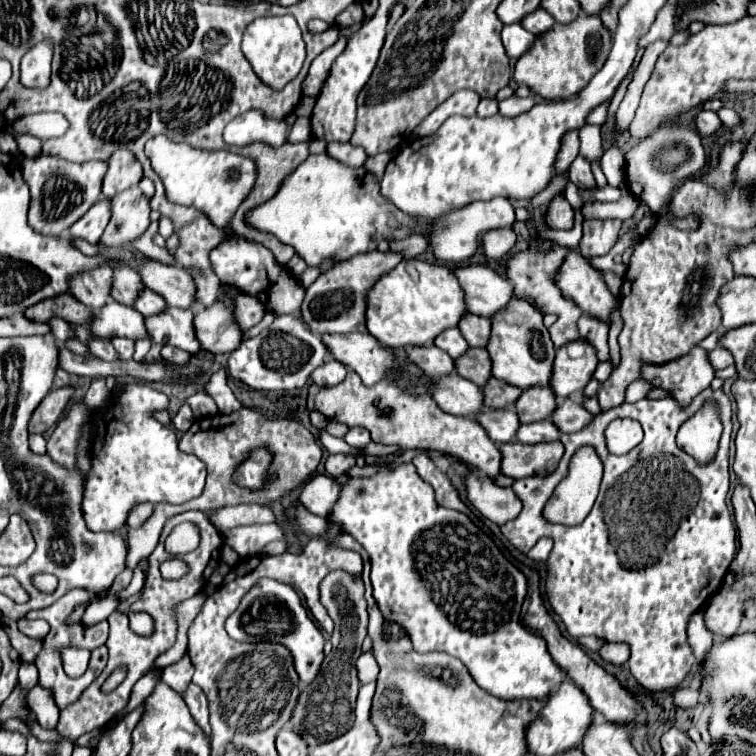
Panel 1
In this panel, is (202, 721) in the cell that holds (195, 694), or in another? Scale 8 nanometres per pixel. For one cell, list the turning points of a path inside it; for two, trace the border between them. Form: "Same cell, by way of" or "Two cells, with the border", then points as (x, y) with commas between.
Same cell, by way of (196, 713)

